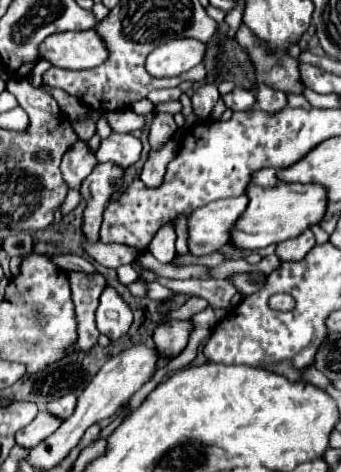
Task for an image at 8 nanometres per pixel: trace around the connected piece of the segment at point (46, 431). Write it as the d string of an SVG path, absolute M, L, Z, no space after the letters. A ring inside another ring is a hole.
M42 410L26 428L22 428L16 434L16 444L26 446L26 448L34 448L42 440L46 440L46 436L50 436L60 424L62 424L62 420L58 416L52 416L50 412Z

